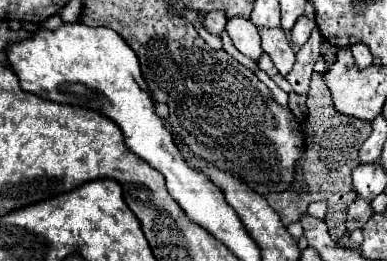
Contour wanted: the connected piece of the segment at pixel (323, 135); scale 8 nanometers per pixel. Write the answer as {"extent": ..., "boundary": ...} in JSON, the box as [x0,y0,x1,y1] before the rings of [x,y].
{"extent":[273,73,371,241],"boundary":[[[313,73],[311,77],[311,89],[307,93],[307,119],[303,121],[303,133],[305,133],[305,161],[303,161],[303,177],[301,185],[307,189],[297,197],[297,187],[289,187],[285,193],[273,199],[273,209],[281,217],[285,225],[295,223],[297,217],[301,217],[301,209],[297,205],[297,199],[301,203],[313,203],[313,201],[327,201],[327,215],[325,223],[329,225],[329,233],[335,241],[339,241],[345,235],[345,221],[347,221],[347,207],[357,199],[357,193],[351,185],[351,171],[359,165],[359,149],[363,141],[371,135],[371,123],[353,119],[347,115],[341,115],[331,101],[331,93],[323,81],[323,75]]]}

